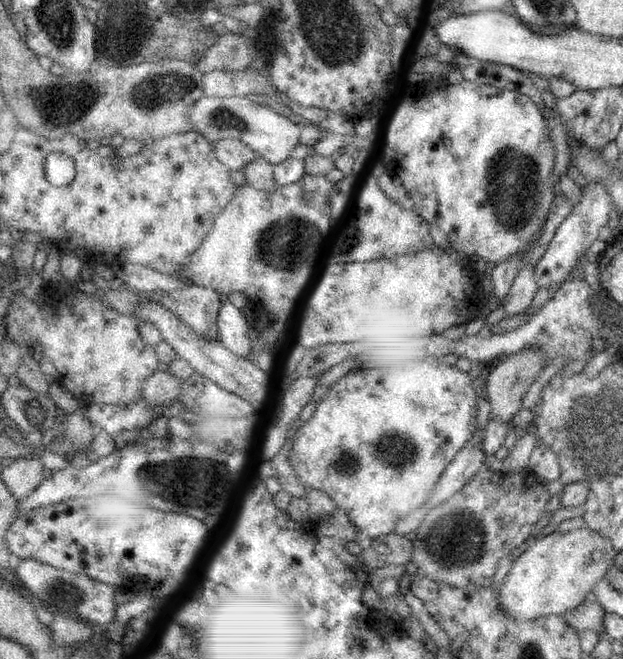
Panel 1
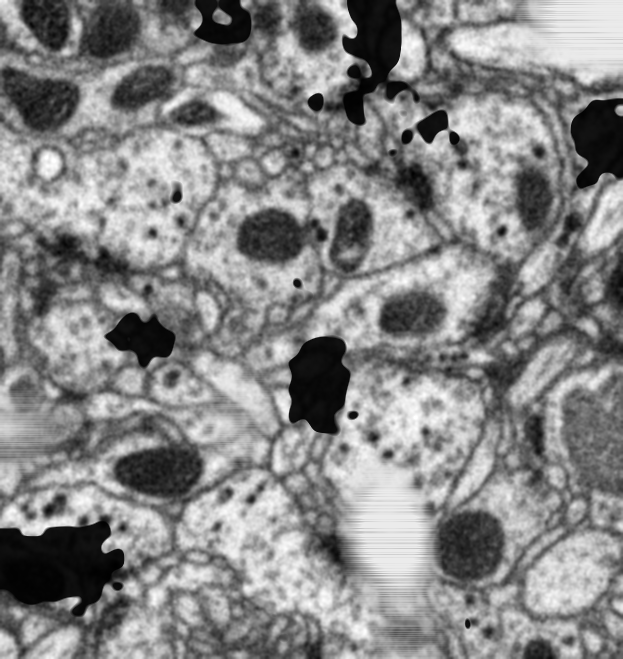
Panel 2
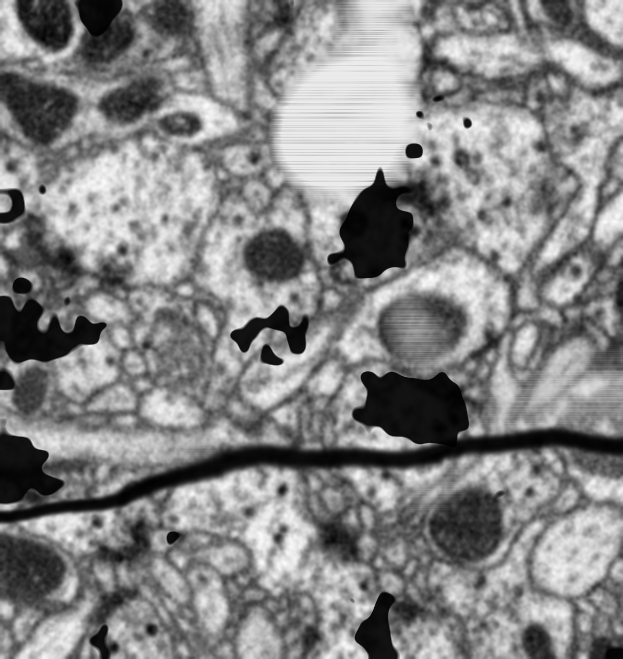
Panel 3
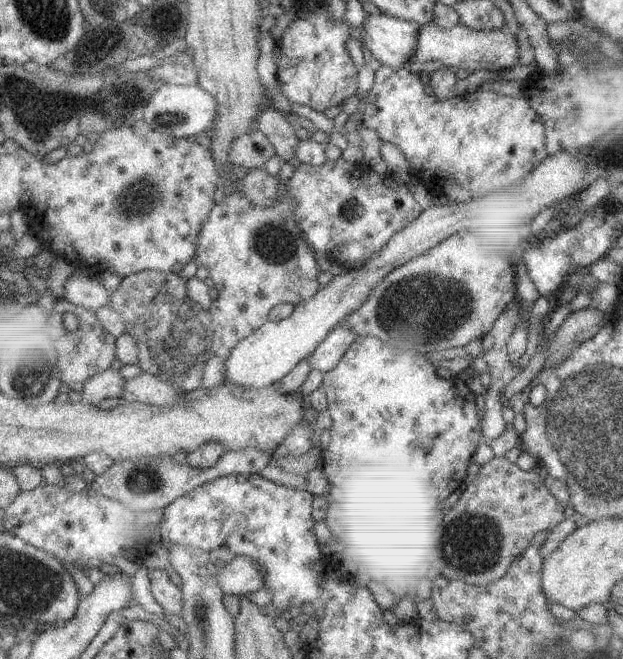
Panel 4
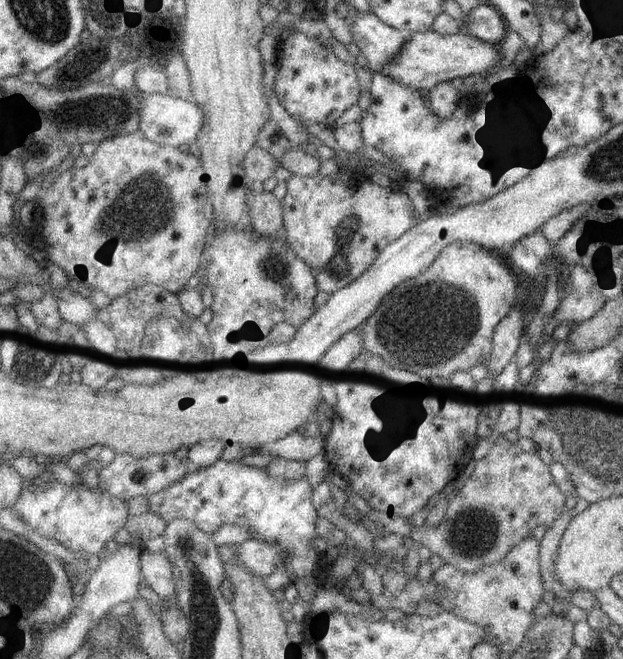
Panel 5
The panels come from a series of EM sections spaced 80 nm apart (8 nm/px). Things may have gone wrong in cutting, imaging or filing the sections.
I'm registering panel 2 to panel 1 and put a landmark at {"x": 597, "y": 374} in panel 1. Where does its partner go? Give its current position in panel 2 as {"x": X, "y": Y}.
{"x": 608, "y": 380}

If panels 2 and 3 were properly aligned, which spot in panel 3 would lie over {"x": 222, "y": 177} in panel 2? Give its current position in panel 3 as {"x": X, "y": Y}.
{"x": 224, "y": 189}

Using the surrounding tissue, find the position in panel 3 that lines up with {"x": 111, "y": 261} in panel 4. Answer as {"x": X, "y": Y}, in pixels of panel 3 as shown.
{"x": 113, "y": 273}

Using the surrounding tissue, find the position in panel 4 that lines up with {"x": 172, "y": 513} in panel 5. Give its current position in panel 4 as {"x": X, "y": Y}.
{"x": 170, "y": 526}

